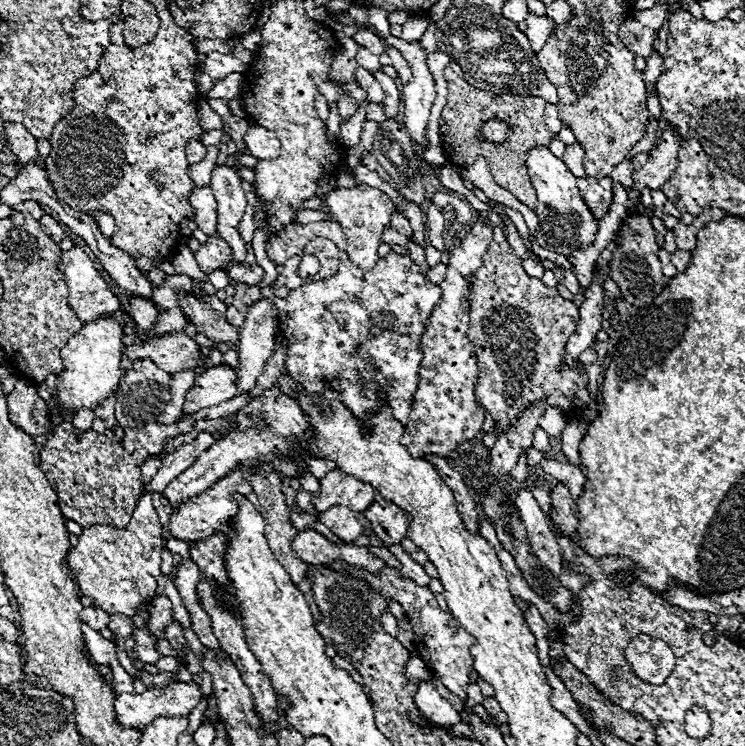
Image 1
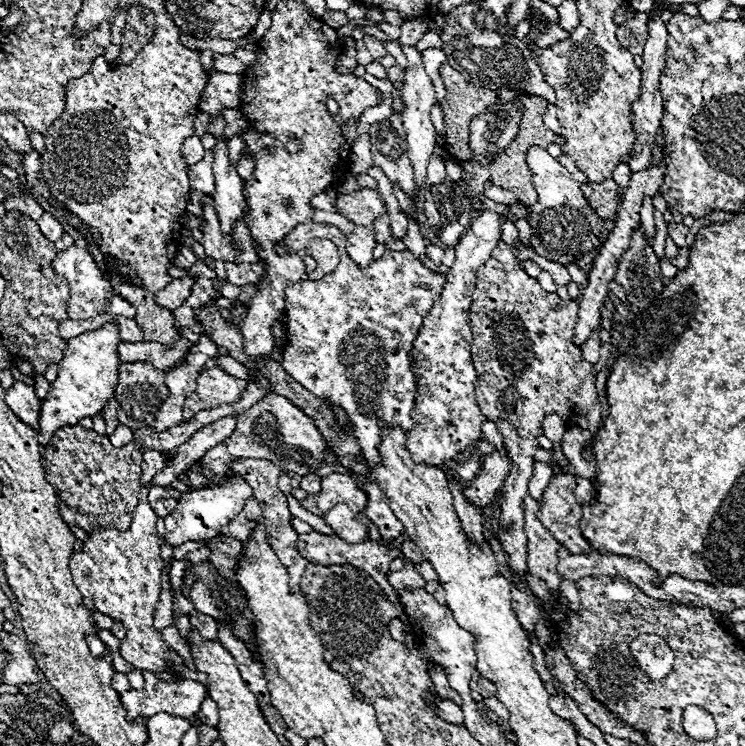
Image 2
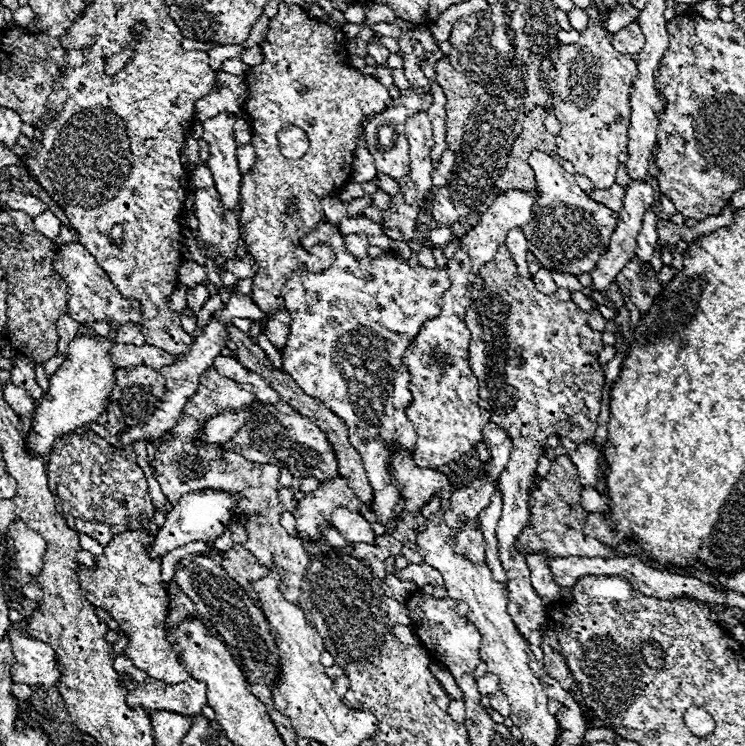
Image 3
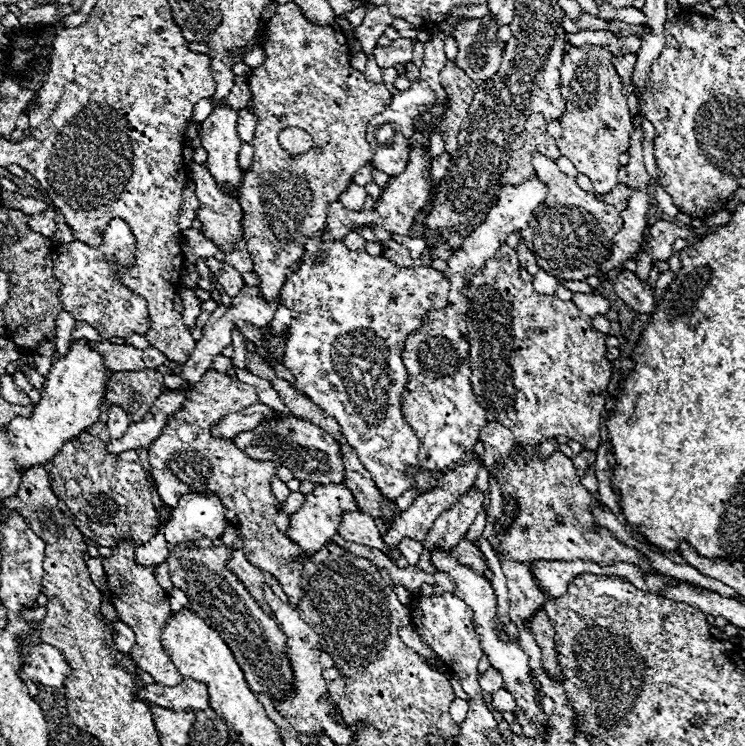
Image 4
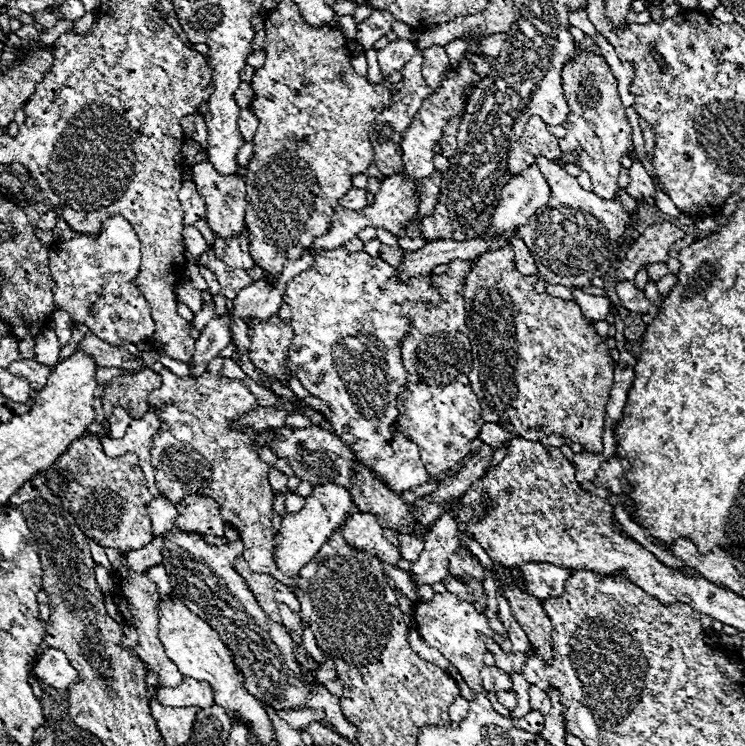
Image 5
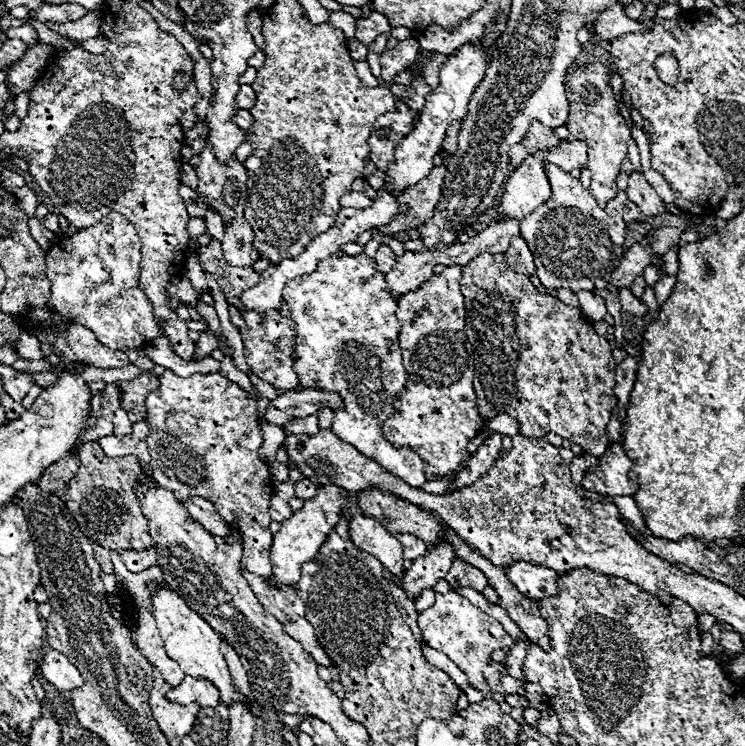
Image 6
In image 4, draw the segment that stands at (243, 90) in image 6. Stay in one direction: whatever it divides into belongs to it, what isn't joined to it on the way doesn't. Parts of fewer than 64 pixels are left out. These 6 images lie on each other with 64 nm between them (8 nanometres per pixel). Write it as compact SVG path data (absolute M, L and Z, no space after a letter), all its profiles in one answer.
M236 76L236 84L234 84L234 88L230 90L230 94L228 94L226 102L228 102L232 108L242 110L242 108L246 108L246 106L248 106L250 98L252 98L252 94L250 94L250 88L248 88L246 78Z

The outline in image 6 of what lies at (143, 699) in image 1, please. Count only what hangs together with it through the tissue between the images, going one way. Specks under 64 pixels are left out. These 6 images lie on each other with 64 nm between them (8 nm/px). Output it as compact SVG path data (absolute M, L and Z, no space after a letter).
M186 676L180 686L176 686L172 692L168 692L168 700L178 702L178 704L198 702L200 706L210 706L212 708L212 706L220 704L220 692L206 678Z

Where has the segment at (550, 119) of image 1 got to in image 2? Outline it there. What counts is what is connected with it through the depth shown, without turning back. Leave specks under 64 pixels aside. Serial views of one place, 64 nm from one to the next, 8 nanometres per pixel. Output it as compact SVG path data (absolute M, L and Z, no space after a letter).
M548 104L548 108L546 108L544 126L546 126L548 130L552 130L554 134L560 134L560 122L558 122L558 118L556 118L556 106L554 106L554 104Z

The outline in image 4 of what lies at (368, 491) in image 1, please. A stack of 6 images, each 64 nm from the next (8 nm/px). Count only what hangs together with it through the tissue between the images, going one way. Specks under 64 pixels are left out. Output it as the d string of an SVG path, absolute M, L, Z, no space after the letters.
M318 484L314 492L306 494L306 500L302 508L290 516L290 526L286 530L286 536L300 546L302 556L310 558L310 554L316 554L330 538L338 532L340 526L340 514L358 510L358 504L352 496L352 492L344 484Z

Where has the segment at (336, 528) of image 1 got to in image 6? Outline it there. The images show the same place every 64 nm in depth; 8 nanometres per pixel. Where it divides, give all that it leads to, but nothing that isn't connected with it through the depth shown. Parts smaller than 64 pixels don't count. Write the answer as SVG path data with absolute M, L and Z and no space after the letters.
M364 514L350 518L350 538L360 550L374 554L390 574L404 578L402 544L378 520Z

